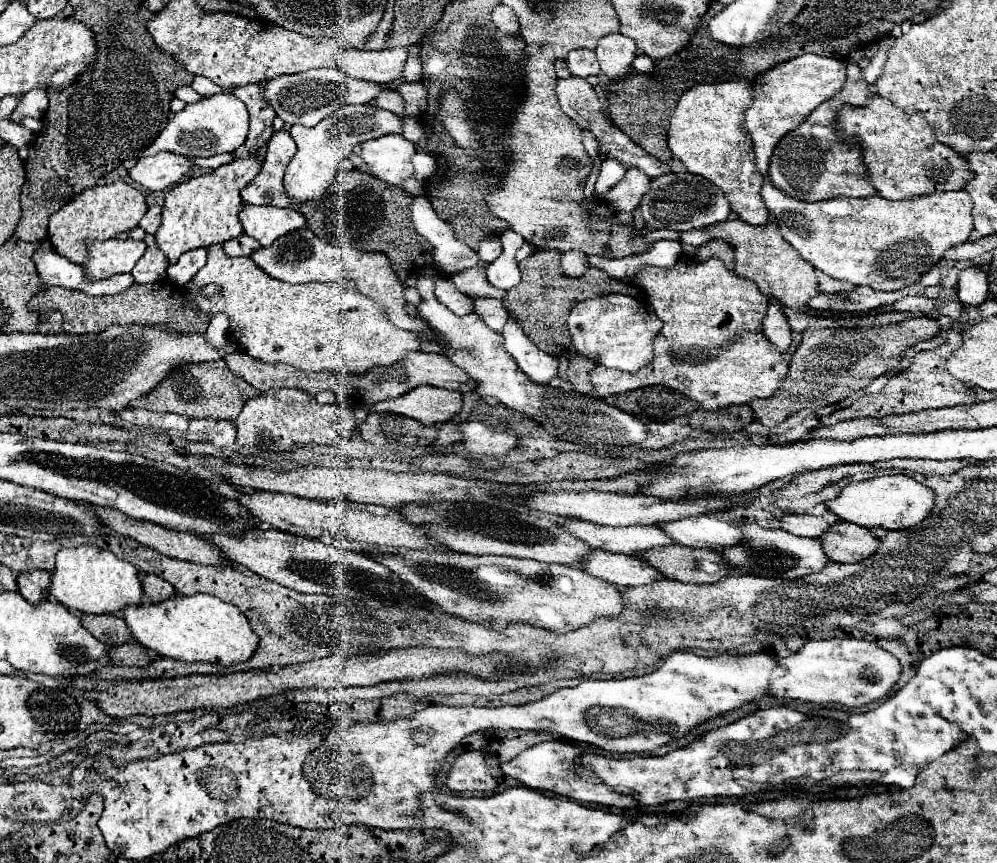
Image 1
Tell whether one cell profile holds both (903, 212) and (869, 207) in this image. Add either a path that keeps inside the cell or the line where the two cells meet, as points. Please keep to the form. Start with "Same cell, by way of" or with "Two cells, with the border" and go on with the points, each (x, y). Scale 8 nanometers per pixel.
Same cell, by way of (886, 215)

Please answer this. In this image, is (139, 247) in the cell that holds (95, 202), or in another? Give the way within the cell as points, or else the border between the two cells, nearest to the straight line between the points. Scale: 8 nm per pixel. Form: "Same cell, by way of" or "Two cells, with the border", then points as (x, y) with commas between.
Two cells, with the border (83, 266), (88, 261), (89, 258), (89, 250), (87, 245), (88, 240), (107, 241), (107, 239), (122, 238), (124, 236), (128, 236)

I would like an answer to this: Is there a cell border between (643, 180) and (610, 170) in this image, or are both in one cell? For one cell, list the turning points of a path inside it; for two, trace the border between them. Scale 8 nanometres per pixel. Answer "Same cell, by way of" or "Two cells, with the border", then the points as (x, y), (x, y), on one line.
Two cells, with the border (605, 201), (606, 192), (609, 192), (619, 181), (621, 181), (621, 179), (623, 179), (625, 173), (627, 172), (627, 168)

